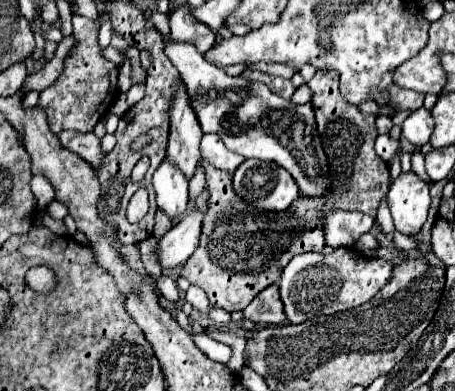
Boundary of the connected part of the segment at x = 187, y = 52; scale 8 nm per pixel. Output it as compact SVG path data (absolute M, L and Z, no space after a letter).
M169 34L163 36L163 44L165 56L181 74L203 132L219 134L229 150L245 158L283 166L295 178L303 196L323 196L323 192L329 190L329 164L321 146L311 102L297 106L273 94L263 82L249 82L243 76L227 76L225 70L209 64L195 46L189 46L189 42L173 42Z

